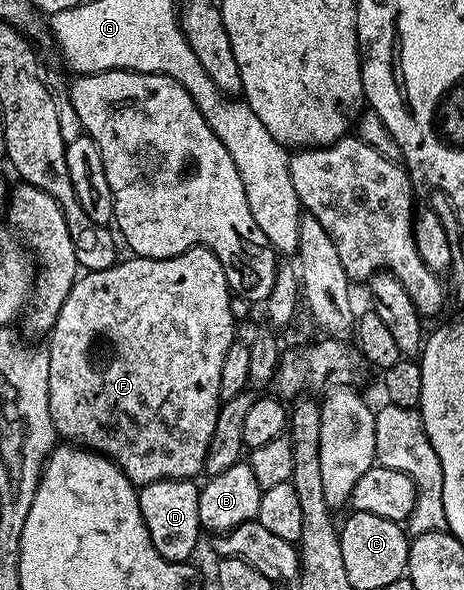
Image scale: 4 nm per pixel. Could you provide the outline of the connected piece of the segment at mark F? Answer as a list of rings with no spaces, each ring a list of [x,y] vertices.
[[[193,246],[183,254],[171,258],[139,258],[123,257],[115,262],[112,268],[92,270],[83,273],[68,292],[68,300],[64,300],[64,308],[60,308],[60,316],[48,335],[48,347],[51,360],[48,373],[48,404],[51,406],[52,424],[59,439],[78,448],[95,451],[111,458],[128,476],[135,487],[141,488],[156,480],[165,478],[193,479],[194,474],[202,474],[208,444],[216,432],[216,420],[224,401],[220,390],[220,372],[224,369],[224,356],[228,356],[228,348],[236,341],[236,319],[232,316],[230,300],[230,282],[228,271],[220,264],[220,260],[206,246]]]

